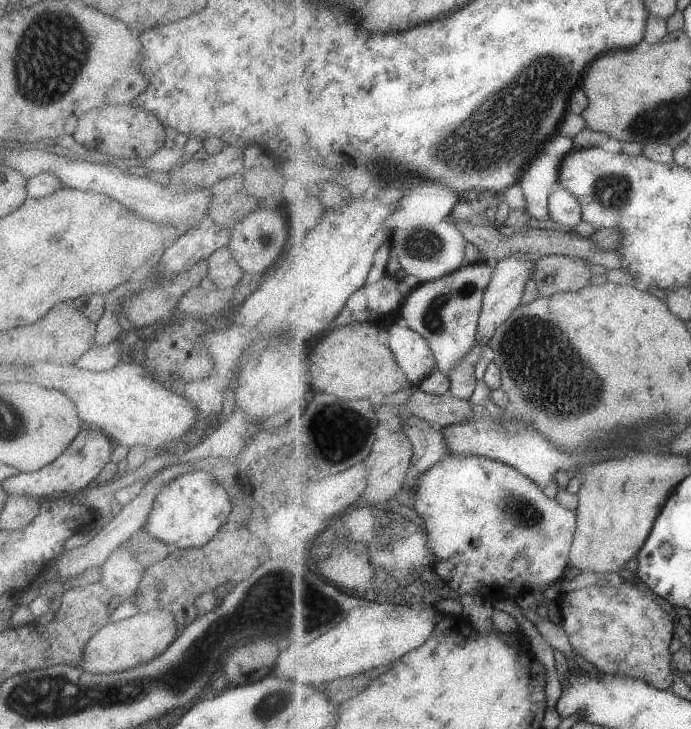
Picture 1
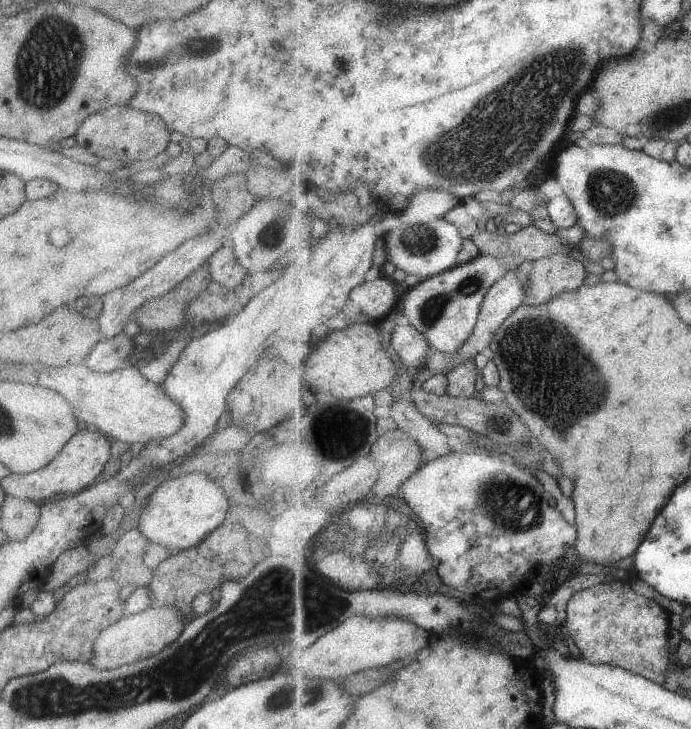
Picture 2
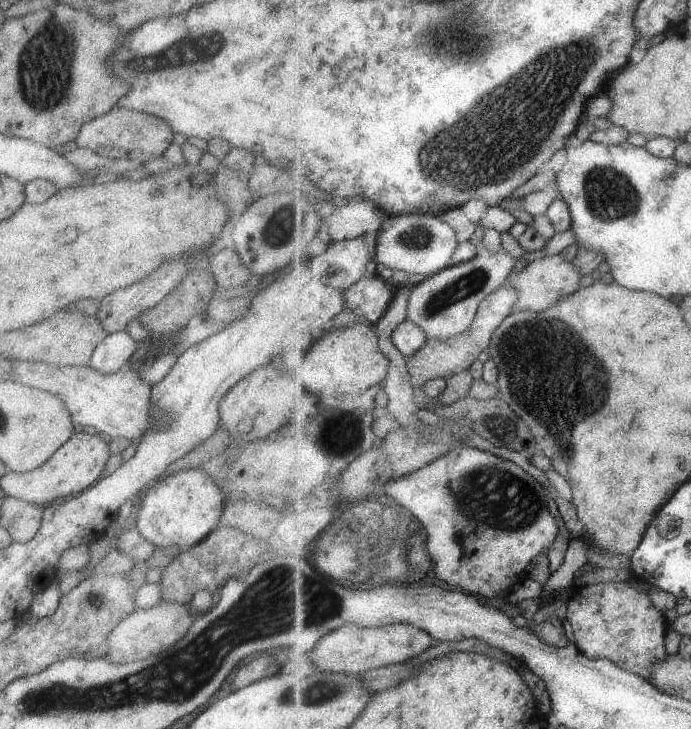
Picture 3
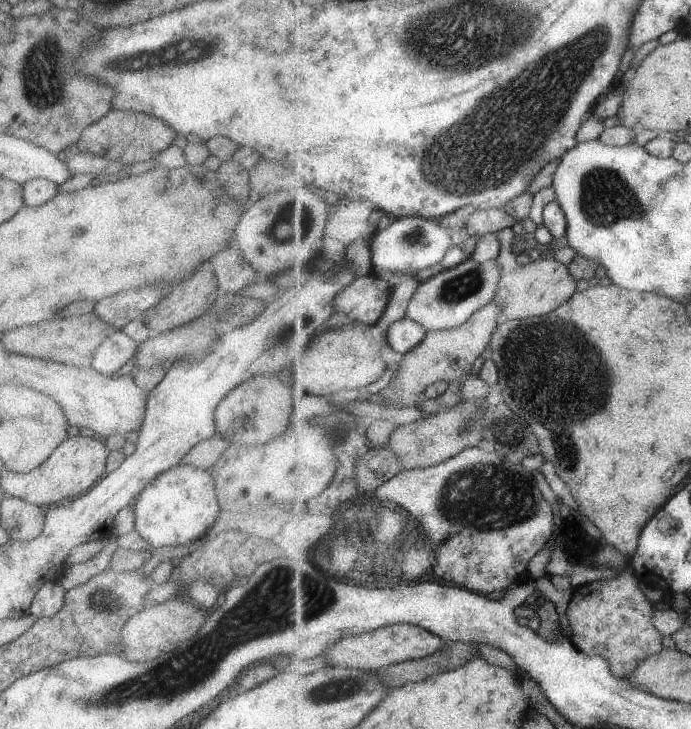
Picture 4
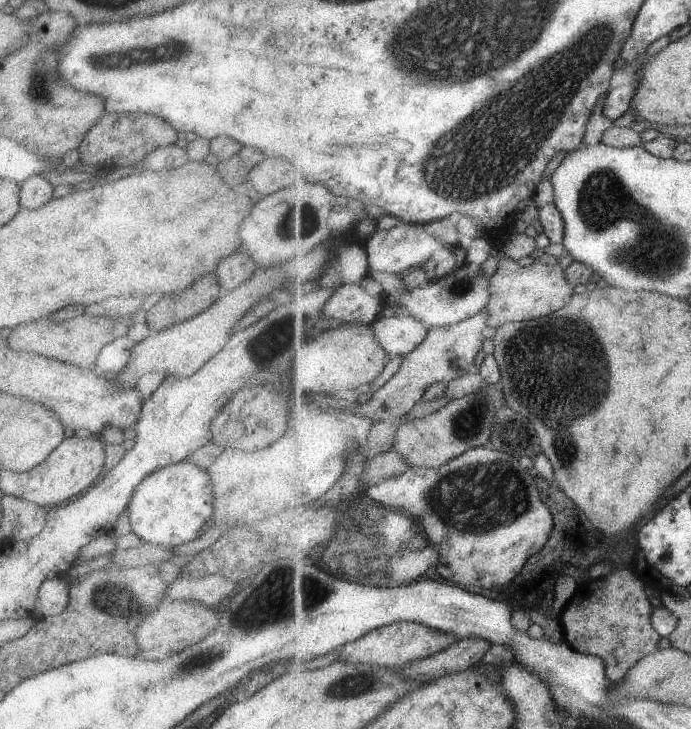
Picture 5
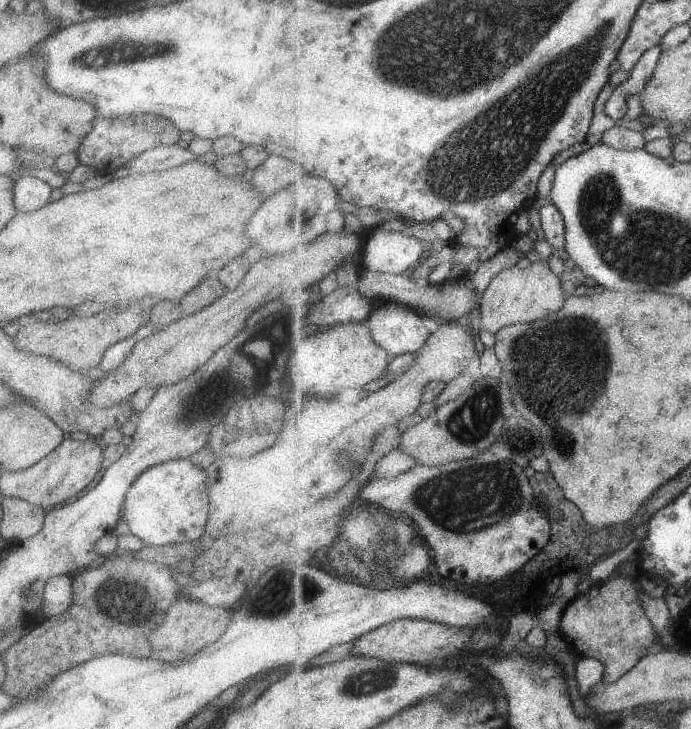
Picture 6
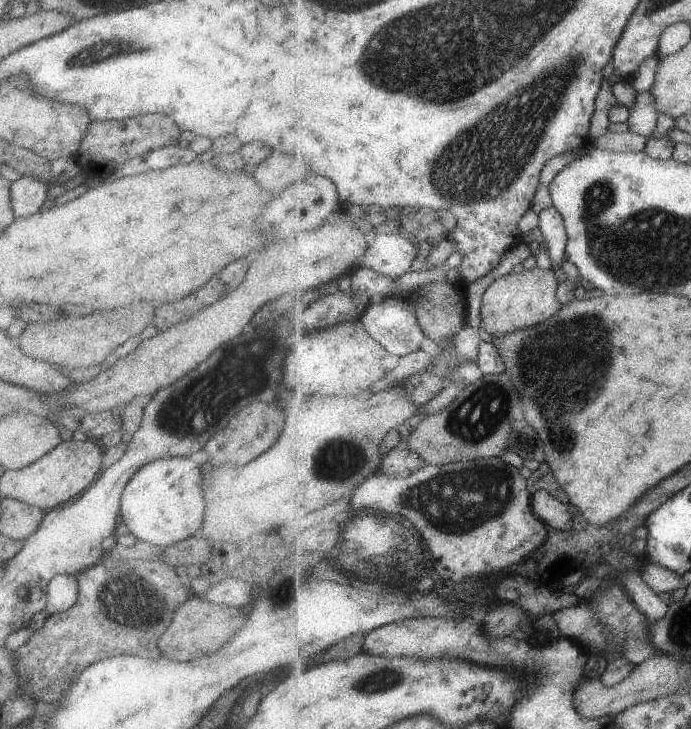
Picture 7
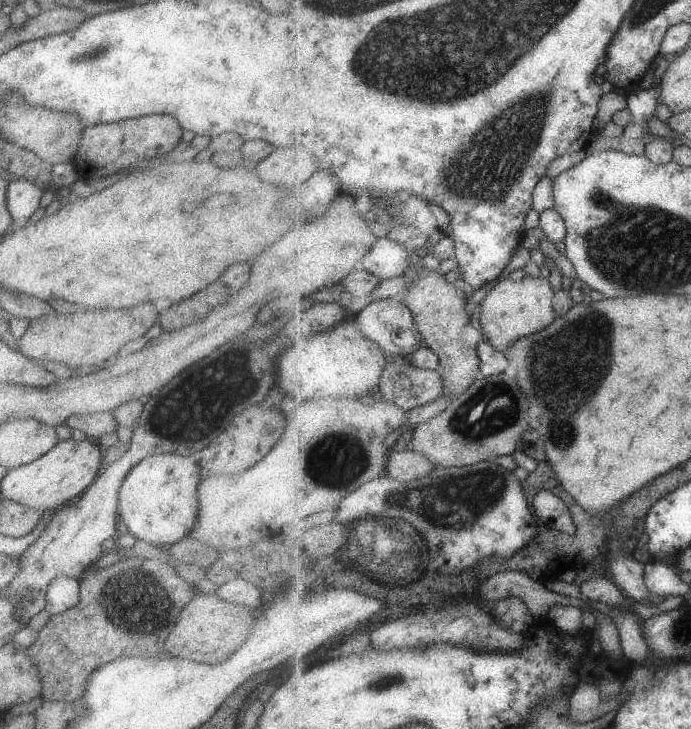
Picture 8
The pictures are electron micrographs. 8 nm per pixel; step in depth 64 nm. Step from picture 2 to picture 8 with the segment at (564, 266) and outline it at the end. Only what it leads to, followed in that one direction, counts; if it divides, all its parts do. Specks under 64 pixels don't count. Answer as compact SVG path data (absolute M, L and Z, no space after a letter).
M526 274L519 282L513 282L509 278L500 280L481 302L479 323L483 328L483 335L497 350L507 355L514 342L542 331L557 318L555 300L556 292L549 278L545 280Z

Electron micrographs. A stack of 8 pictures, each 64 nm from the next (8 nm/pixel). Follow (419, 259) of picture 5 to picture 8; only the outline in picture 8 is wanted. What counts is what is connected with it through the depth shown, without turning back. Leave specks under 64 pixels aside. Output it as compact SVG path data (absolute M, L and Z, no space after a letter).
M384 236L376 239L373 248L362 258L363 270L381 280L395 278L406 274L410 256L403 245Z

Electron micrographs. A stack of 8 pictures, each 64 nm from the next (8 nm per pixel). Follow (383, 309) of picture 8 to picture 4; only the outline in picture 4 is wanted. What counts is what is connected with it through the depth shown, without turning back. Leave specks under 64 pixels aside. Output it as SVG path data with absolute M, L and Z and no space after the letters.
M404 316L390 324L389 330L386 332L386 342L393 352L402 357L426 339L427 331L422 324Z

